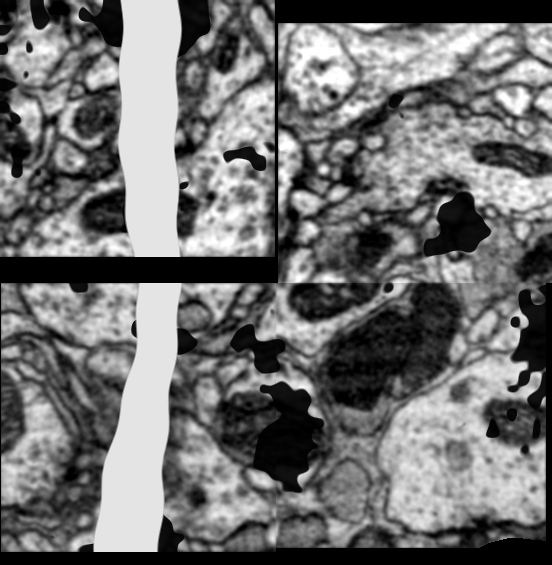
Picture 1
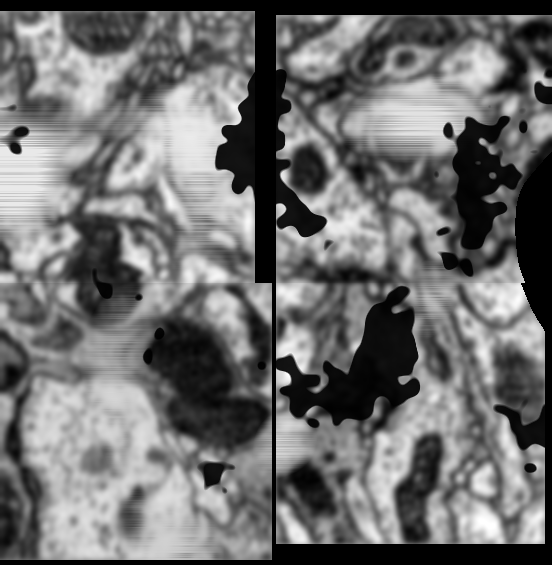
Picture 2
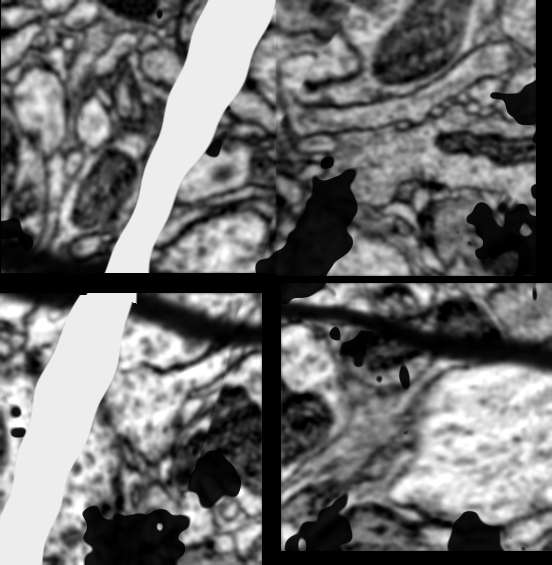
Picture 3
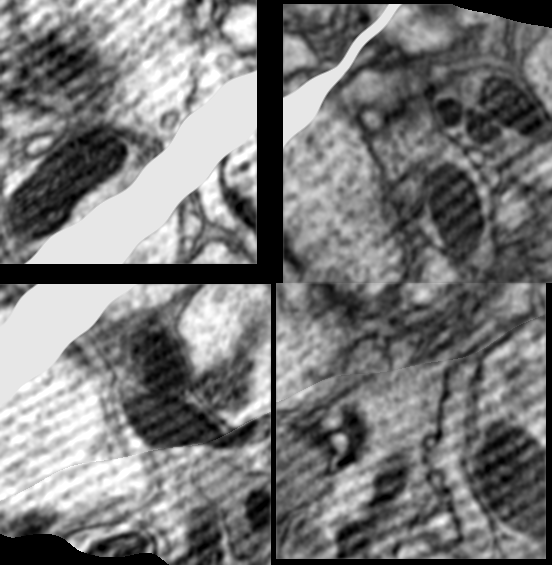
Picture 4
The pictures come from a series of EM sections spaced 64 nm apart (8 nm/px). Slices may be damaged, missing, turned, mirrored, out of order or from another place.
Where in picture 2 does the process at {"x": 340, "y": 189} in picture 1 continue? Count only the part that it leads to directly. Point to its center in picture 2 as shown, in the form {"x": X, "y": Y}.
{"x": 374, "y": 289}

